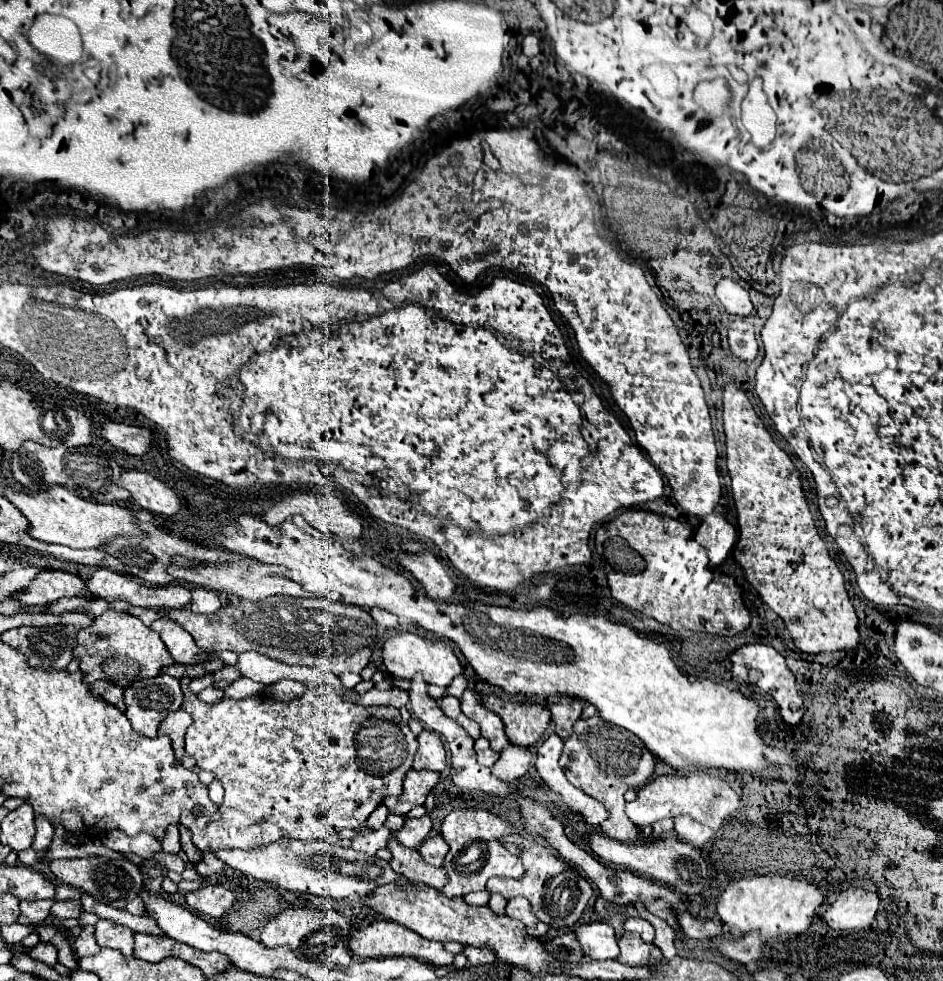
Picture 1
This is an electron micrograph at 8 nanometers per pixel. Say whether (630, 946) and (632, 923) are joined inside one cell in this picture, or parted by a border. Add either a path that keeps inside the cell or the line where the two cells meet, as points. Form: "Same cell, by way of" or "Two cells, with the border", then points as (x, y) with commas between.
Two cells, with the border (624, 932), (634, 932), (635, 934), (639, 934), (639, 936), (643, 939), (643, 942), (648, 942), (649, 944), (654, 943)

